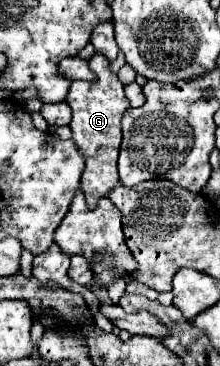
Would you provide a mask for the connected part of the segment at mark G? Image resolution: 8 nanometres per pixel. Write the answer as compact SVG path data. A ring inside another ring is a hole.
M95 52L89 60L89 68L97 74L95 82L75 82L69 88L67 104L73 110L73 118L69 122L69 128L73 132L73 140L77 142L77 148L85 156L85 170L81 174L81 190L85 192L87 206L95 208L97 200L107 196L107 192L115 186L119 186L119 172L117 160L119 146L121 146L121 116L129 108L129 100L123 94L123 84L109 70L109 60Z

